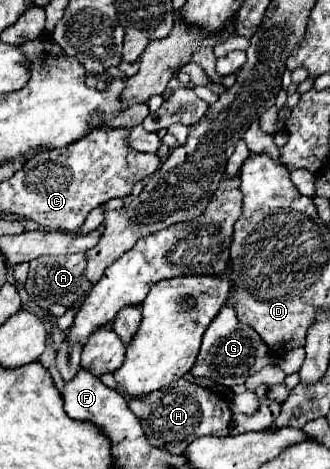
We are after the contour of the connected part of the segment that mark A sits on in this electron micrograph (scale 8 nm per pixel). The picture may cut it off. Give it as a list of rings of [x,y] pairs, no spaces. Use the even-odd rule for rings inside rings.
[[[64,254],[64,256],[42,256],[40,260],[30,262],[30,274],[26,282],[26,292],[30,300],[40,308],[50,308],[52,304],[62,304],[70,308],[80,298],[86,298],[92,290],[92,282],[86,280],[84,268],[86,268],[86,254]],[[48,260],[48,264],[44,264]]]

